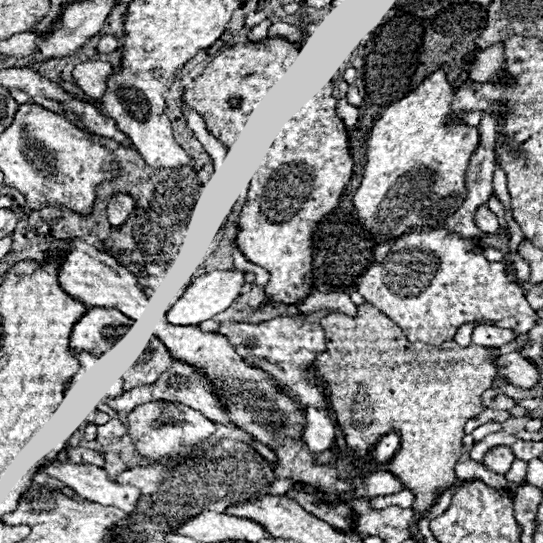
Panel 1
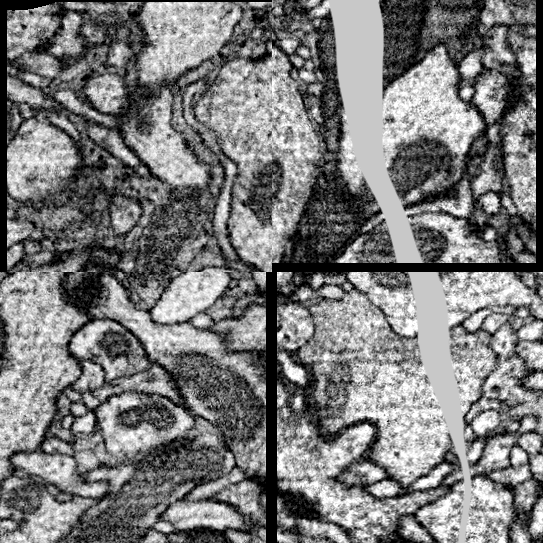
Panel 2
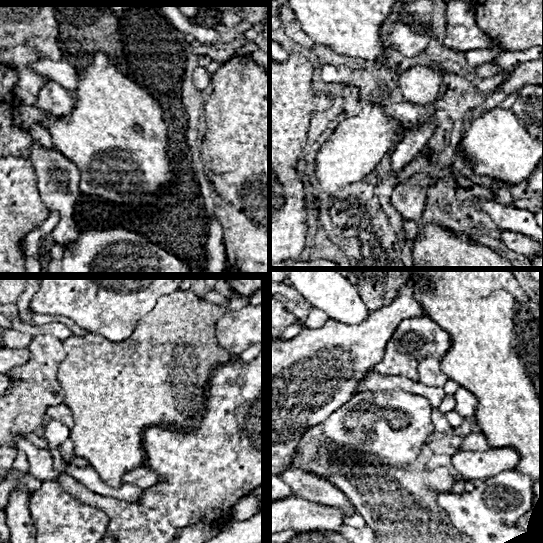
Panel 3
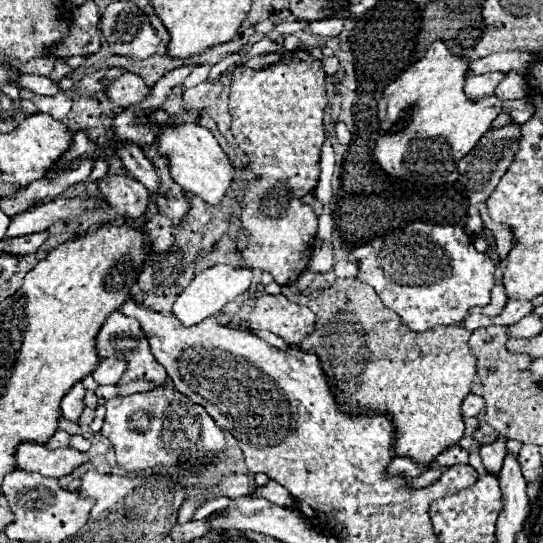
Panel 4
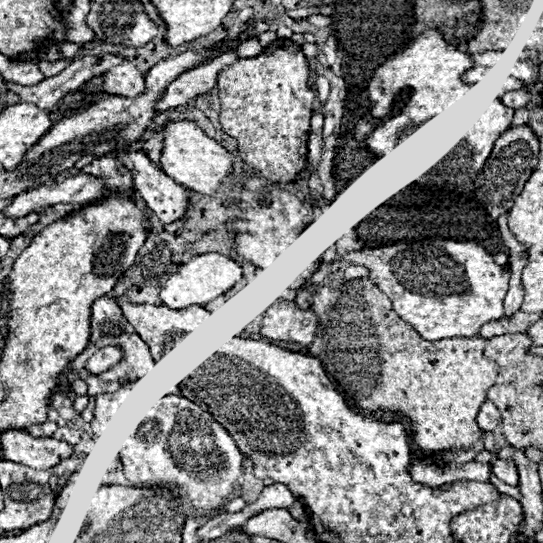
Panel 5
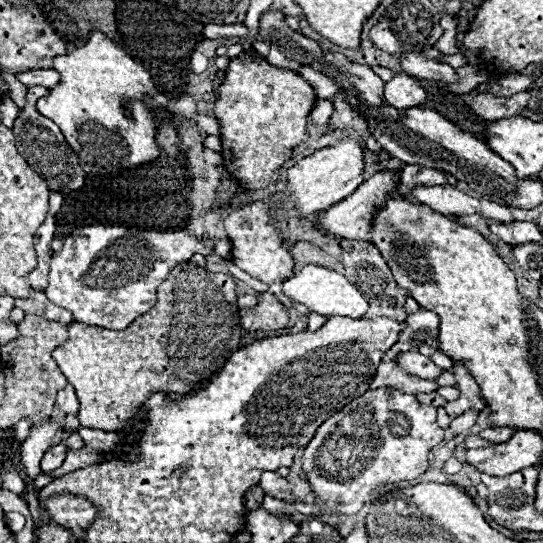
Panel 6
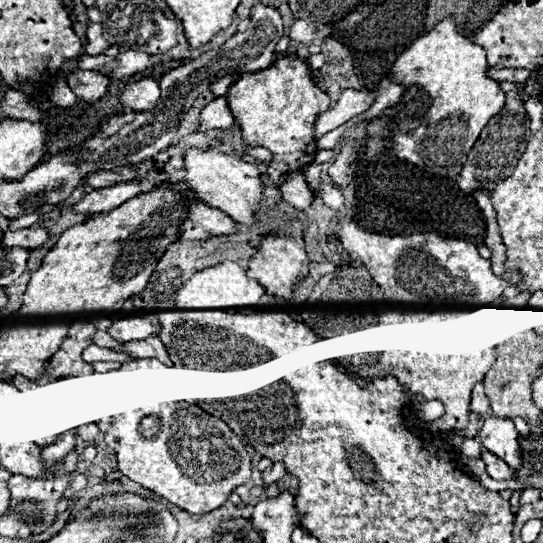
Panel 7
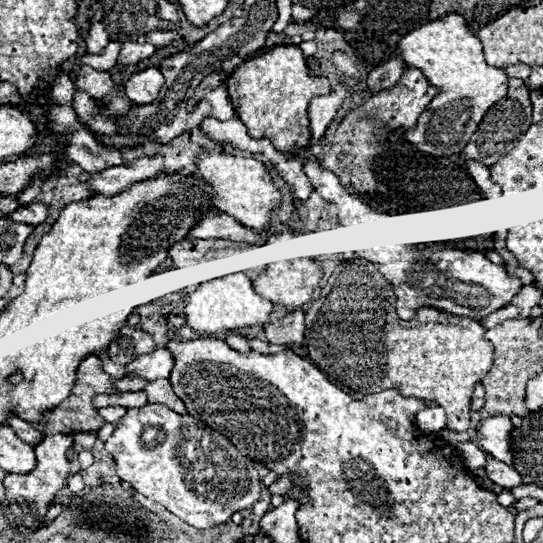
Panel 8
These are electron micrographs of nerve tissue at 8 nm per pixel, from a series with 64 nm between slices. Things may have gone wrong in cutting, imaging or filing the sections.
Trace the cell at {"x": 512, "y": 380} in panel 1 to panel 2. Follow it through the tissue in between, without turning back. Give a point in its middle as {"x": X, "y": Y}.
{"x": 540, "y": 357}

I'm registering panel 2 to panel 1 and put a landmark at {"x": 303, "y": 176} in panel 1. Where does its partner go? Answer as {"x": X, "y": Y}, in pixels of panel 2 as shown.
{"x": 274, "y": 161}

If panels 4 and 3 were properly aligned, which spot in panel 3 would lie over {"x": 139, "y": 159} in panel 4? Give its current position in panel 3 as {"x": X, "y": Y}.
{"x": 402, "y": 153}

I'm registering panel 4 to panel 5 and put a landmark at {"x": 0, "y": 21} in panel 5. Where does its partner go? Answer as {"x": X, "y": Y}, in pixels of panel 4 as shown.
{"x": 11, "y": 32}

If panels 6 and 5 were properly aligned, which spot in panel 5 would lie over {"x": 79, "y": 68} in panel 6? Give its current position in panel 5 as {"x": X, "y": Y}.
{"x": 456, "y": 62}

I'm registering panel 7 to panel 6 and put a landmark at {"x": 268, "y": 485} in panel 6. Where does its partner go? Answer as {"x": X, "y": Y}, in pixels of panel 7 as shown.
{"x": 276, "y": 480}

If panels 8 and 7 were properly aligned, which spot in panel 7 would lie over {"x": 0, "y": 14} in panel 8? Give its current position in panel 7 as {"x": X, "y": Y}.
{"x": 1, "y": 18}

